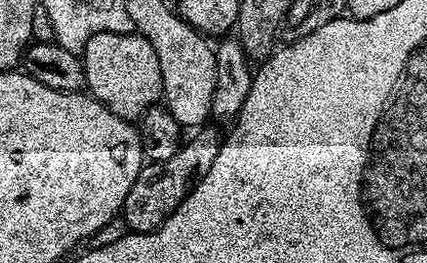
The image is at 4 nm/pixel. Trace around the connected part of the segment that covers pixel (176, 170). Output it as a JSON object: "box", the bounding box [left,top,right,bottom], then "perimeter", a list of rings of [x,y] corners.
{"box":[122,126,222,235],"perimeter":[[[210,126],[197,130],[193,134],[196,136],[189,143],[188,140],[181,142],[178,153],[174,153],[170,161],[145,162],[134,185],[130,185],[130,193],[126,193],[122,220],[124,219],[125,225],[128,226],[125,228],[129,232],[145,235],[158,229],[158,225],[162,225],[162,221],[166,221],[166,217],[170,217],[170,213],[174,213],[174,209],[182,205],[182,201],[192,192],[194,185],[198,185],[198,181],[206,177],[210,165],[214,165],[214,157],[218,157],[218,149],[222,142],[222,135]]]}

